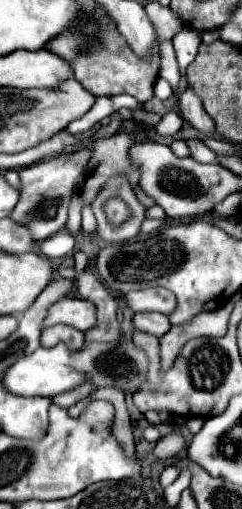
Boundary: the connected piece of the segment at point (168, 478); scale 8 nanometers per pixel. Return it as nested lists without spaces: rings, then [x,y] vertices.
[[[175,465],[166,467],[163,470],[162,474],[160,475],[159,478],[160,485],[163,488],[165,488],[166,486],[174,482],[179,476],[179,474],[180,474],[180,470]]]

